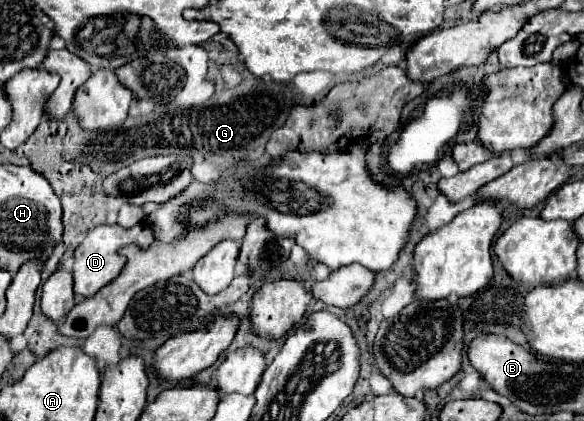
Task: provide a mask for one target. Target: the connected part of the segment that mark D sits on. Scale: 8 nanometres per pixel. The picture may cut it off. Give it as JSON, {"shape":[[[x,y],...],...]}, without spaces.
{"shape":[[[137,224],[133,228],[121,228],[121,226],[95,226],[93,230],[87,232],[85,240],[75,248],[75,264],[73,264],[73,290],[77,296],[89,298],[97,294],[105,284],[109,284],[113,278],[119,276],[121,268],[125,266],[127,258],[121,254],[121,248],[127,244],[137,244],[137,246],[147,246],[153,242],[151,228],[149,224]]]}

